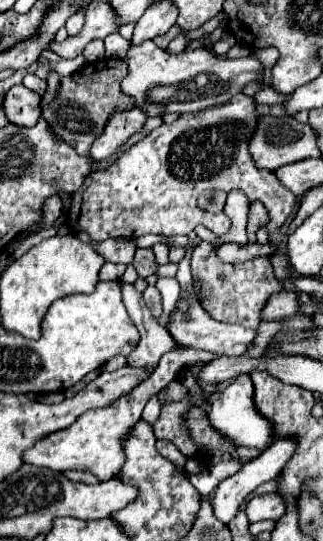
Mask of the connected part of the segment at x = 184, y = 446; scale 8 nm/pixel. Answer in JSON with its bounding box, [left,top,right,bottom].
[153,394,201,458]

